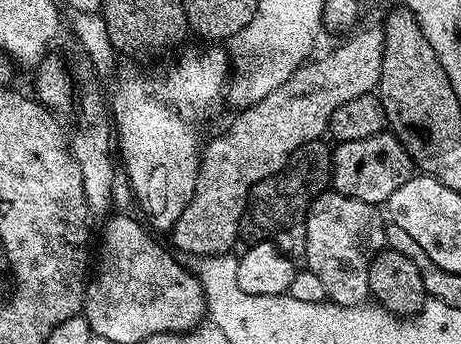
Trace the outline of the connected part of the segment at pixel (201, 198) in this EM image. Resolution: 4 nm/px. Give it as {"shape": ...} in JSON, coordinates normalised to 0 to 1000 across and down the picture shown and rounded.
{"shape":[[[820,81],[783,87],[735,119],[742,125],[718,157],[703,160],[692,180],[672,174],[649,192],[646,203],[616,235],[616,244],[607,244],[575,285],[547,308],[518,317],[512,328],[516,334],[501,349],[499,369],[484,390],[469,392],[449,424],[445,416],[436,427],[425,547],[416,558],[416,581],[408,581],[399,616],[390,616],[377,660],[364,674],[371,703],[367,712],[388,741],[412,738],[410,744],[440,750],[501,735],[510,724],[508,701],[521,692],[525,631],[534,622],[534,584],[542,567],[542,549],[564,535],[564,523],[614,494],[620,485],[623,459],[633,442],[642,442],[642,430],[670,413],[692,410],[709,387],[720,326],[729,326],[738,302],[755,291],[772,291],[772,279],[811,273],[818,265],[824,186],[833,180],[833,105]]]}

